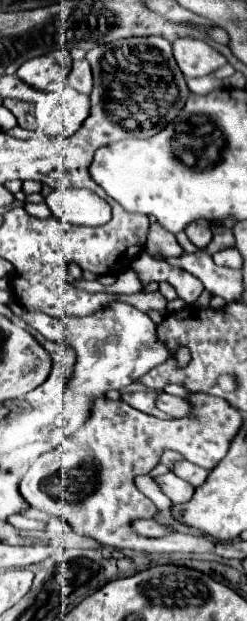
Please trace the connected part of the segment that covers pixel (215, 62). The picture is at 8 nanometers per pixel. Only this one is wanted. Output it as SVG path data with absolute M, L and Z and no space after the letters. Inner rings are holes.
M191 37L175 39L173 55L175 55L179 69L183 71L187 79L211 75L227 63L227 59L221 53L217 53L213 47L209 47L205 41L191 39Z

